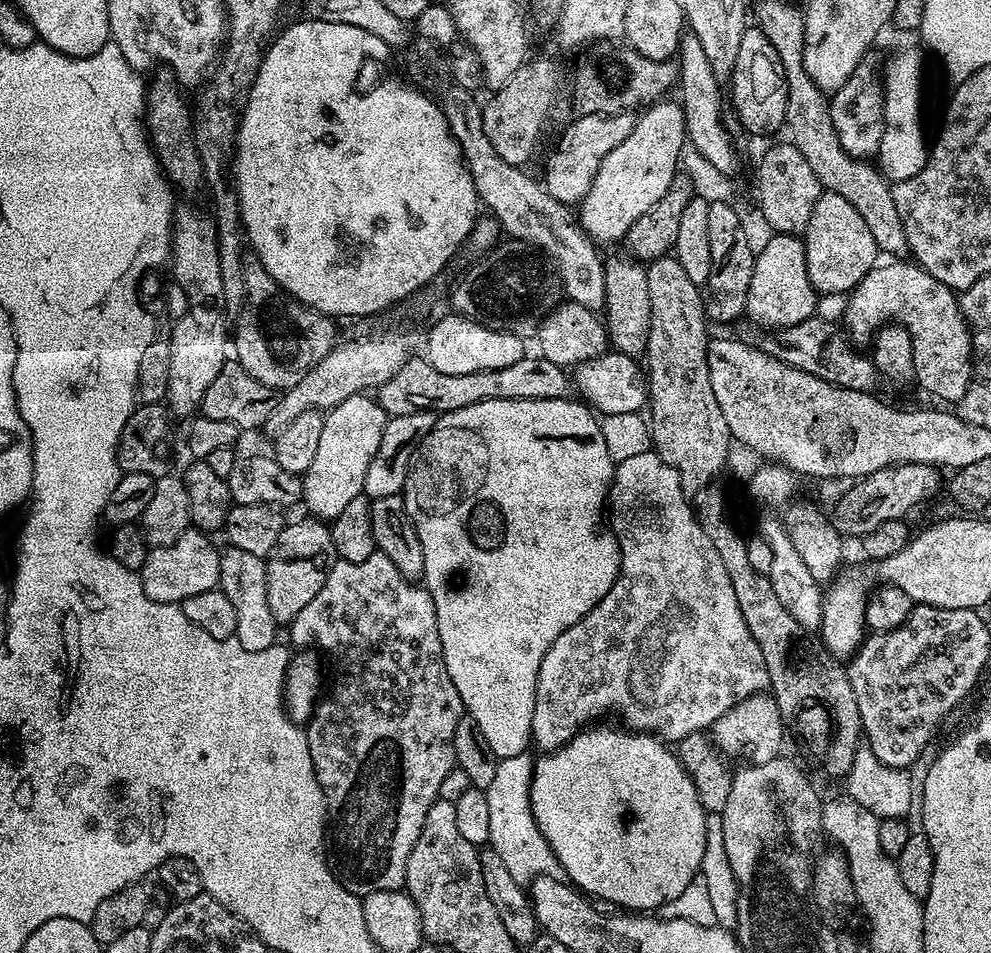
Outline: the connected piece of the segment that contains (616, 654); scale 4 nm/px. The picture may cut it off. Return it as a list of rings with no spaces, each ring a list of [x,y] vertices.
[[[654,450],[646,453],[637,454],[634,458],[626,458],[624,461],[615,465],[612,473],[612,490],[608,493],[607,503],[610,505],[610,516],[612,512],[612,528],[610,524],[611,535],[615,536],[616,541],[620,543],[620,568],[618,578],[614,582],[614,586],[610,586],[610,590],[606,594],[606,598],[602,598],[602,602],[598,602],[598,606],[594,606],[594,610],[590,610],[590,614],[586,614],[586,618],[582,618],[578,622],[574,622],[574,626],[570,626],[569,630],[563,631],[562,634],[555,639],[550,646],[550,650],[546,652],[546,656],[542,660],[542,666],[539,667],[539,680],[535,688],[534,715],[531,722],[532,741],[535,747],[540,747],[541,751],[556,751],[566,742],[573,739],[577,732],[581,732],[593,720],[604,715],[606,712],[619,712],[622,721],[629,729],[637,732],[646,732],[653,736],[659,736],[665,742],[675,742],[686,738],[686,734],[694,734],[711,729],[714,722],[718,722],[718,718],[722,718],[722,714],[726,714],[726,710],[730,710],[734,706],[738,706],[738,702],[742,702],[748,696],[753,696],[756,692],[763,692],[769,687],[768,671],[766,670],[766,662],[762,658],[762,650],[758,650],[758,642],[754,642],[754,634],[750,634],[750,630],[746,630],[746,622],[742,622],[742,610],[738,610],[738,598],[734,598],[734,586],[730,586],[730,578],[726,575],[726,566],[722,566],[722,558],[718,558],[718,550],[714,550],[714,542],[710,542],[710,538],[706,538],[706,530],[702,530],[699,520],[696,518],[693,505],[690,503],[689,493],[685,492],[678,470],[674,470],[674,466],[666,466],[666,462],[662,462],[662,458]]]

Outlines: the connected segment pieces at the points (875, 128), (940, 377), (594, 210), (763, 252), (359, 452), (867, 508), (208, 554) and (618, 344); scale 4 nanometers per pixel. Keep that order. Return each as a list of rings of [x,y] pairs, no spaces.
[[[869,54],[858,62],[854,74],[846,78],[844,85],[837,92],[831,93],[828,109],[830,122],[834,122],[834,130],[838,140],[851,156],[872,158],[879,153],[884,133],[884,82],[881,76],[881,61]]]
[[[896,258],[888,262],[892,264],[877,263],[847,297],[843,327],[853,345],[864,346],[876,335],[876,329],[892,321],[903,324],[914,346],[915,383],[940,400],[959,402],[972,381],[974,353],[970,325],[960,309],[957,293],[919,264],[908,262]]]
[[[675,99],[653,102],[636,116],[636,126],[630,134],[598,166],[592,185],[578,205],[578,223],[597,245],[623,241],[624,236],[662,198],[678,174],[680,151],[686,148],[684,110]]]
[[[785,232],[769,235],[769,240],[764,245],[759,245],[754,262],[754,274],[750,278],[750,290],[746,298],[746,316],[753,325],[763,326],[765,329],[785,328],[801,324],[803,320],[809,320],[817,315],[816,299],[818,293],[810,282],[806,272],[806,250],[804,241],[799,235],[791,236]]]
[[[357,394],[327,409],[314,462],[310,462],[307,472],[303,473],[302,504],[312,511],[309,513],[313,517],[325,522],[335,520],[349,502],[354,502],[354,498],[363,493],[370,458],[378,454],[378,446],[382,443],[382,430],[386,430],[390,417],[382,410],[379,399],[372,397],[371,400],[370,397]]]
[[[928,463],[896,464],[876,471],[855,481],[832,510],[832,521],[838,532],[845,537],[859,538],[870,533],[882,523],[901,520],[905,512],[934,495],[940,476],[937,467]]]
[[[190,526],[170,546],[149,547],[146,562],[138,573],[142,590],[154,602],[179,604],[181,600],[194,594],[203,594],[205,590],[217,587],[220,582],[221,549],[212,545],[213,537],[209,533]]]
[[[631,255],[608,256],[604,262],[606,278],[606,298],[602,309],[602,319],[608,329],[611,347],[617,352],[643,357],[648,350],[650,330],[650,286],[646,286],[646,271],[641,261]]]

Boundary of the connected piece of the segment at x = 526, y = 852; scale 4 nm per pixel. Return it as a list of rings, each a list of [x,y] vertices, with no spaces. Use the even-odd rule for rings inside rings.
[[[528,752],[514,758],[499,761],[494,770],[494,782],[486,790],[486,803],[490,809],[490,838],[488,844],[502,857],[514,882],[528,886],[539,876],[556,876],[560,863],[554,850],[546,842],[542,830],[538,830],[532,813],[529,786],[532,785],[533,757]]]

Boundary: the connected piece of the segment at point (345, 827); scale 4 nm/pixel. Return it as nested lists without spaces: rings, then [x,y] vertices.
[[[376,551],[366,558],[366,562],[346,562],[337,559],[332,565],[330,574],[326,574],[326,582],[322,582],[322,590],[310,598],[310,603],[301,610],[298,618],[290,625],[291,643],[300,650],[315,650],[328,655],[332,663],[332,685],[327,685],[321,695],[316,709],[312,711],[312,719],[306,725],[310,758],[314,762],[314,774],[318,774],[318,786],[322,786],[326,806],[328,807],[327,835],[330,837],[330,863],[332,870],[350,890],[353,897],[363,898],[371,892],[399,892],[404,888],[406,862],[410,858],[410,850],[414,850],[414,842],[418,842],[418,834],[422,834],[422,822],[426,822],[426,810],[438,799],[440,787],[446,774],[456,763],[454,754],[454,726],[458,726],[461,716],[465,715],[464,703],[458,694],[454,682],[450,682],[450,674],[446,670],[446,658],[442,654],[442,638],[438,638],[438,618],[434,610],[434,598],[427,587],[410,581],[386,558],[386,554]]]

